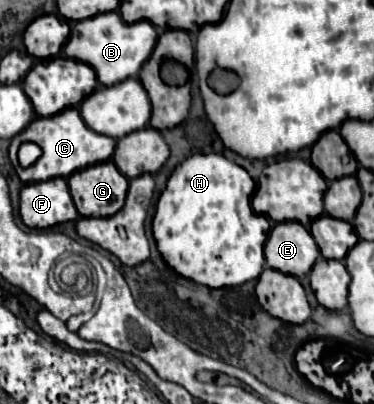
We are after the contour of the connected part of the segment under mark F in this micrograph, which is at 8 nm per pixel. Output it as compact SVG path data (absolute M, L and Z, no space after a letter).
M55 177L25 185L21 189L19 215L31 229L47 229L77 219L77 209L73 207L67 179Z

